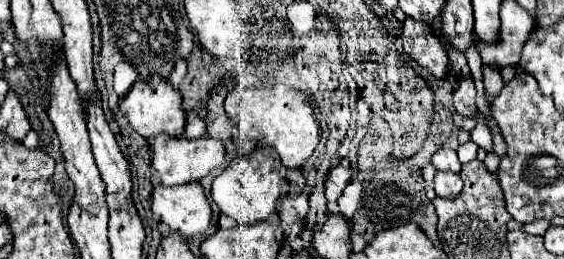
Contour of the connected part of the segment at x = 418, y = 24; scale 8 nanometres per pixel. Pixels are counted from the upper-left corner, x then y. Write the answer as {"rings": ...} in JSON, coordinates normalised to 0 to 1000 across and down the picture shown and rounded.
{"rings":[[[718,66],[711,120],[718,205],[746,259],[761,266],[775,305],[789,305],[796,220],[761,97],[750,97],[750,81],[736,81],[732,66]]]}

